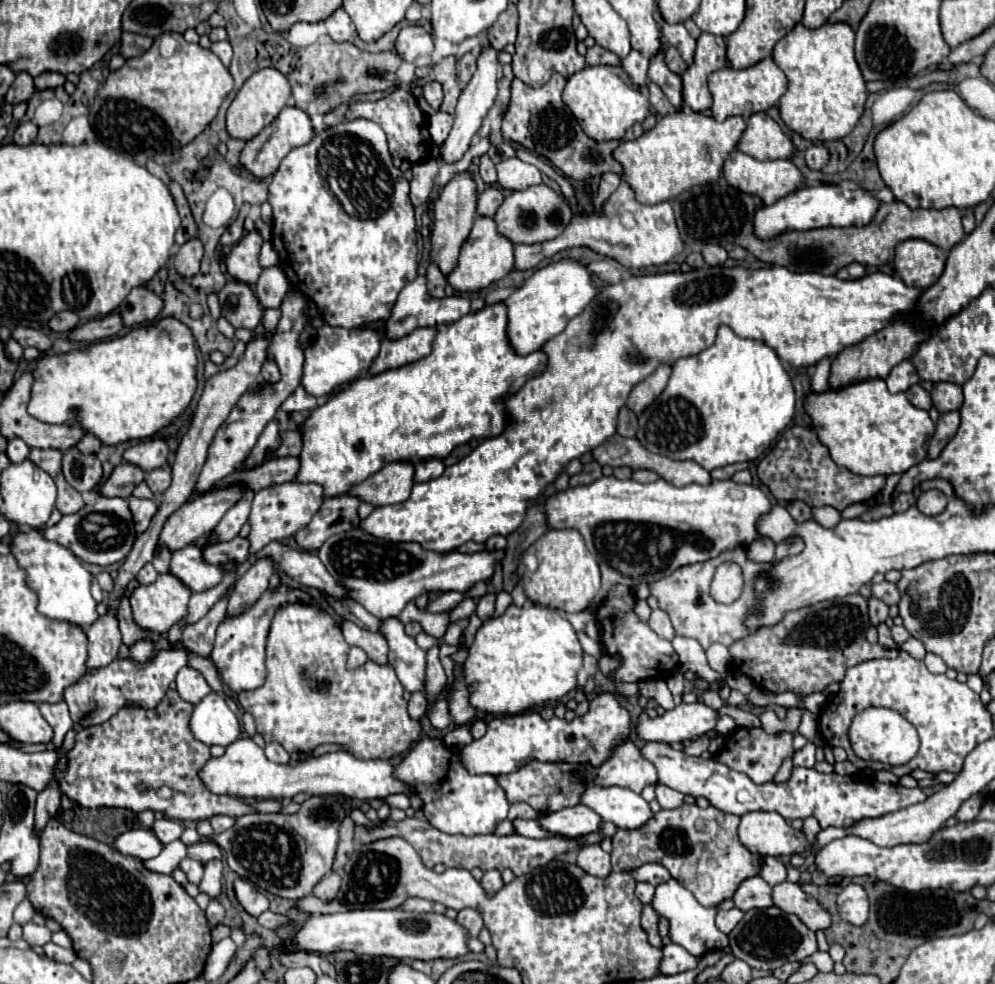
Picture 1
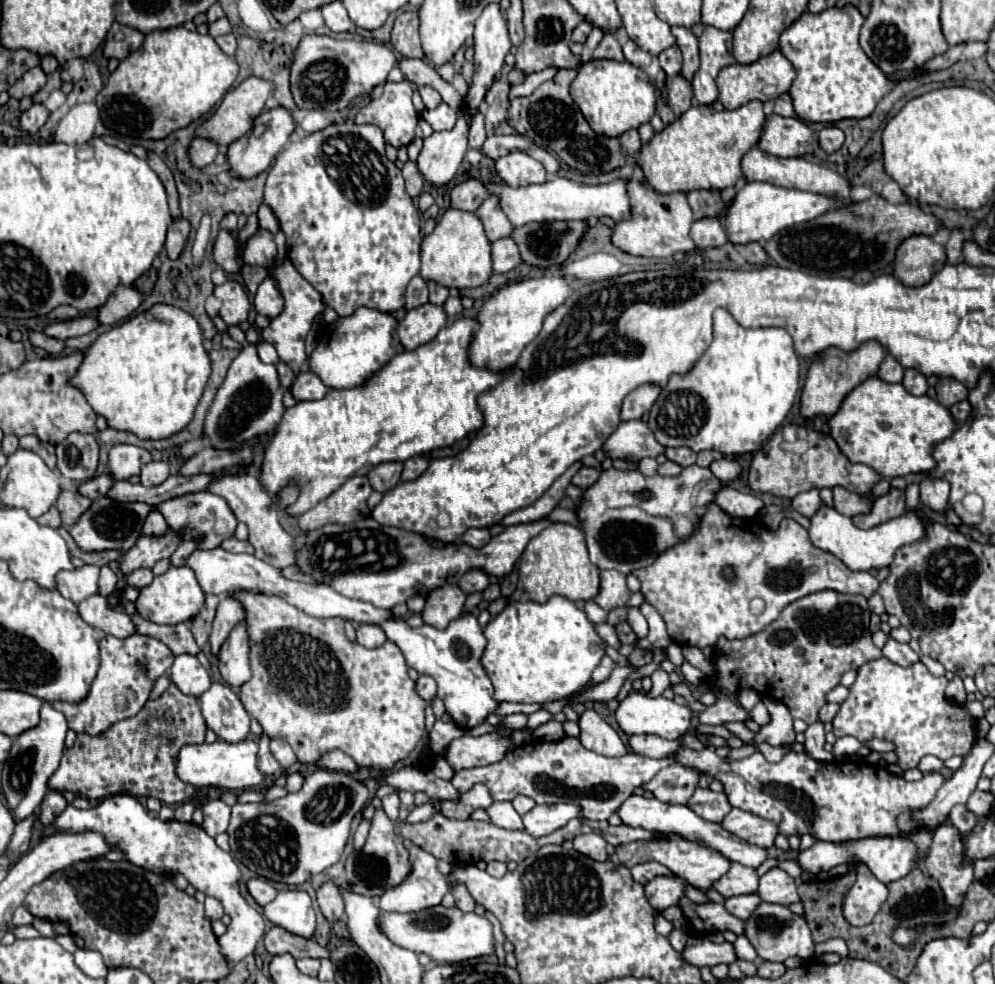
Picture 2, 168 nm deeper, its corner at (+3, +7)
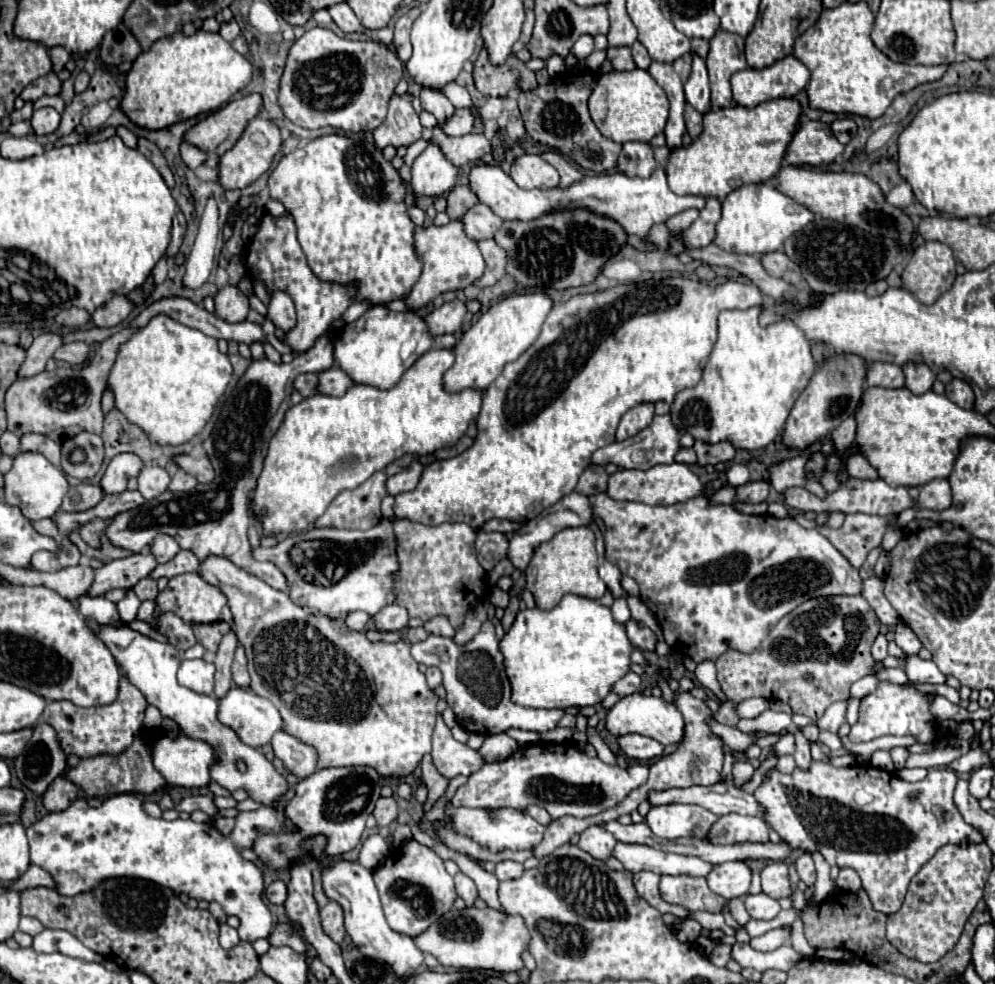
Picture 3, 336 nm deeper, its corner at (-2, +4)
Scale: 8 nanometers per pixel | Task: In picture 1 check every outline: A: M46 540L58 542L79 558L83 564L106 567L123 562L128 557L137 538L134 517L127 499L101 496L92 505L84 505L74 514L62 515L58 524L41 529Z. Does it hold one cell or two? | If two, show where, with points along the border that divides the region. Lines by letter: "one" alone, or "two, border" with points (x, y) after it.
A: one

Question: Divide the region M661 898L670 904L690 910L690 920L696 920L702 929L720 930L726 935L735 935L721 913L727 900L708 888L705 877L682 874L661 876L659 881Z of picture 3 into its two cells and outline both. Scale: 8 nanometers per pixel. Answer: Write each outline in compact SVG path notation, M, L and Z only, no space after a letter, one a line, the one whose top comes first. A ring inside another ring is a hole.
M682 874L661 876L659 881L661 898L670 904L690 911L720 912L727 900L708 888L705 877Z
M699 910L696 911L691 911L690 912L690 920L696 920L698 923L700 923L700 926L702 926L702 929L708 929L710 931L712 930L720 930L722 932L724 932L724 934L726 935L735 935L736 932L734 929L732 929L731 927L729 927L725 921L724 921L724 917L720 912L713 912L713 913L709 913L709 912L701 912Z

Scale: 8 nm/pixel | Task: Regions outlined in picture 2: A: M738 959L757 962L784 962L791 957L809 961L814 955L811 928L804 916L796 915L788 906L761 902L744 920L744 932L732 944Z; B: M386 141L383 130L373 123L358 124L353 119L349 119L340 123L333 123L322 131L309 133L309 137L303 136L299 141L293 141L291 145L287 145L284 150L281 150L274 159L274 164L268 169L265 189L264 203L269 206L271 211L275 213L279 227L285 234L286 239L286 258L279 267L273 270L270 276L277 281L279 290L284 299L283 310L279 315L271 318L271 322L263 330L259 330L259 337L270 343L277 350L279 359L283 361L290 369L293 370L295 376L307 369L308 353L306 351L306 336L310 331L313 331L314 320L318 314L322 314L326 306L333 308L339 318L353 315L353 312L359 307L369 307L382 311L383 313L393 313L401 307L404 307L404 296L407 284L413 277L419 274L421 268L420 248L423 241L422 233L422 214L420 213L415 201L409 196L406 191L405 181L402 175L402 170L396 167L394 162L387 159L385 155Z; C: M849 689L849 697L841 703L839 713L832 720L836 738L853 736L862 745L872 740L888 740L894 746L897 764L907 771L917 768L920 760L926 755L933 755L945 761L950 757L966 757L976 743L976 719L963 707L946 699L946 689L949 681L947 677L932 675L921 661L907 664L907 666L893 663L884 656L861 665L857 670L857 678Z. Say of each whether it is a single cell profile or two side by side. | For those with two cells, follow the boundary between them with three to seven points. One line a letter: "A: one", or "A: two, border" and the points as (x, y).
A: two, border (742, 933), (754, 948), (759, 960)
B: two, border (287, 258), (294, 268), (318, 292), (326, 305)
C: one

